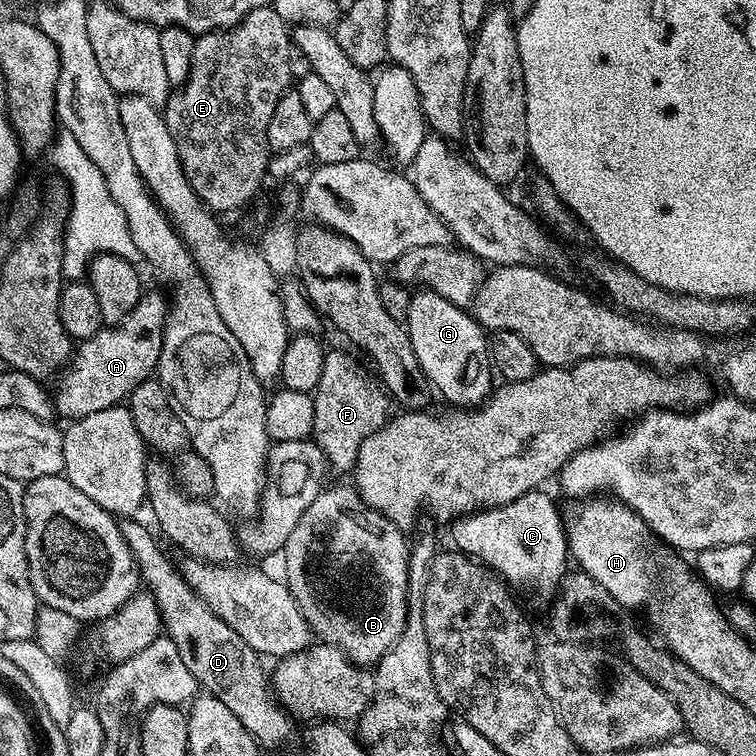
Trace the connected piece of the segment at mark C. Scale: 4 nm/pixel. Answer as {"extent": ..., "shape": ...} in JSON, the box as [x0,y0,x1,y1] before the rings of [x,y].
{"extent":[451,490,570,593],"shape":[[[544,490],[527,492],[522,498],[499,504],[496,508],[469,512],[459,517],[451,528],[455,551],[495,570],[511,585],[551,593],[569,571],[570,553],[568,535],[564,533],[564,516]]]}

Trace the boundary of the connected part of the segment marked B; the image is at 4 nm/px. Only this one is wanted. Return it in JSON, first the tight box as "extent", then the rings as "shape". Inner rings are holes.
{"extent":[282,487,410,666],"shape":[[[325,487],[318,494],[318,498],[314,498],[314,502],[310,502],[310,506],[302,514],[302,518],[298,518],[298,526],[294,526],[290,538],[286,538],[282,549],[282,557],[284,556],[284,572],[286,583],[290,594],[294,594],[294,602],[298,602],[298,606],[302,610],[302,614],[306,618],[306,622],[313,630],[313,633],[323,643],[332,644],[338,650],[342,650],[348,655],[355,664],[361,666],[375,666],[379,664],[380,659],[384,657],[394,646],[394,642],[398,642],[398,638],[402,634],[402,630],[408,621],[408,554],[410,551],[409,541],[404,541],[405,533],[390,518],[386,518],[380,512],[375,512],[371,506],[360,497],[360,493],[355,487],[348,488],[331,488]]]}

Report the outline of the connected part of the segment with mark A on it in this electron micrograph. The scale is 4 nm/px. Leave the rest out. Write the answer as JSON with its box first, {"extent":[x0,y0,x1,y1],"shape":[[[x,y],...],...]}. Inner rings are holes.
{"extent":[54,293,169,421],"shape":[[[158,293],[141,295],[140,301],[130,310],[130,314],[121,324],[101,327],[89,340],[79,341],[74,355],[67,368],[59,377],[60,389],[54,392],[54,408],[57,413],[68,416],[69,421],[80,420],[86,414],[94,414],[98,410],[115,408],[127,401],[132,391],[143,380],[149,379],[156,371],[156,363],[160,361],[160,351],[164,341],[164,321],[168,318],[169,305]]]}

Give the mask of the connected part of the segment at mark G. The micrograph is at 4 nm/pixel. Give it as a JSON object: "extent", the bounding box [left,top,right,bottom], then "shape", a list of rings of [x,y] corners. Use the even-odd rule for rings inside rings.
{"extent":[406,290,494,410],"shape":[[[420,290],[410,302],[406,327],[418,366],[422,366],[429,384],[449,400],[449,405],[467,410],[487,401],[494,391],[490,340],[471,311],[454,306],[442,294]]]}

